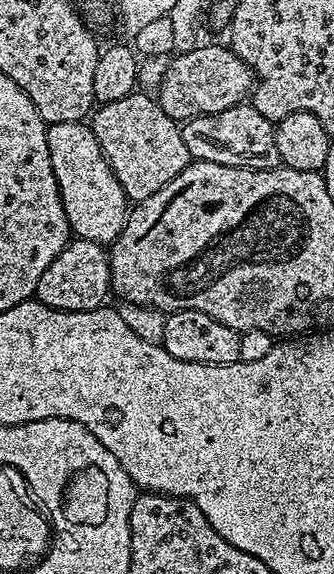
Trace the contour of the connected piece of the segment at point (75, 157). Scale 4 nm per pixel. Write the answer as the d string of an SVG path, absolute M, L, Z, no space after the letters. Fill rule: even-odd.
M85 121L49 124L46 128L46 140L48 142L48 156L52 160L52 172L56 176L60 200L64 204L64 216L68 220L73 237L112 244L118 239L126 223L128 199L124 188L120 188L120 180L116 180L93 130Z

